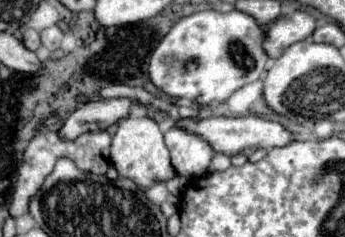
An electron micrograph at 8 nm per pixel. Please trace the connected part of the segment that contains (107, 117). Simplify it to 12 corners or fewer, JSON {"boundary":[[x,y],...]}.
{"boundary":[[130,99],[86,103],[66,117],[62,137],[108,129],[128,117]]}

